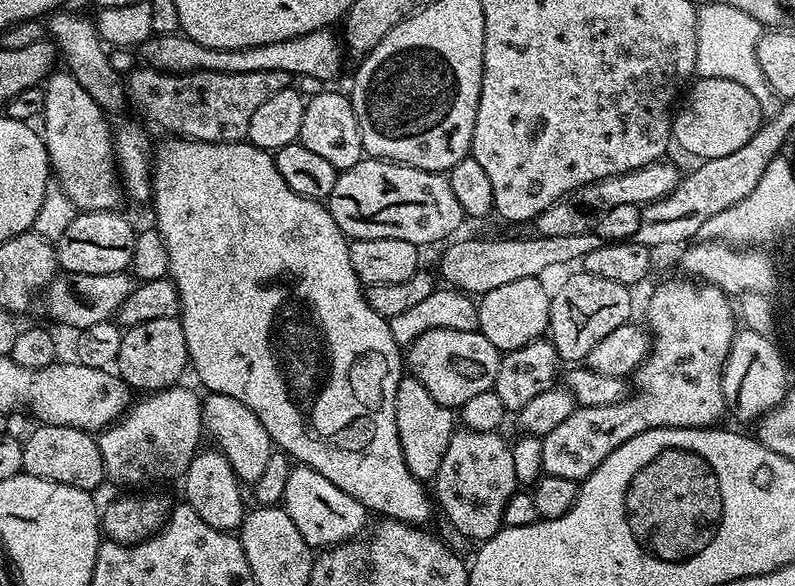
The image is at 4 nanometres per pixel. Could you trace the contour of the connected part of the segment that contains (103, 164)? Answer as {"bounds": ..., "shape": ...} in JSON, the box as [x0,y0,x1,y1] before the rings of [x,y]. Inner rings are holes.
{"bounds":[44,70,122,212],"shape":[[[66,70],[53,71],[44,81],[44,145],[55,183],[80,212],[111,212],[122,200],[116,167],[114,128],[103,108],[78,86]]]}

